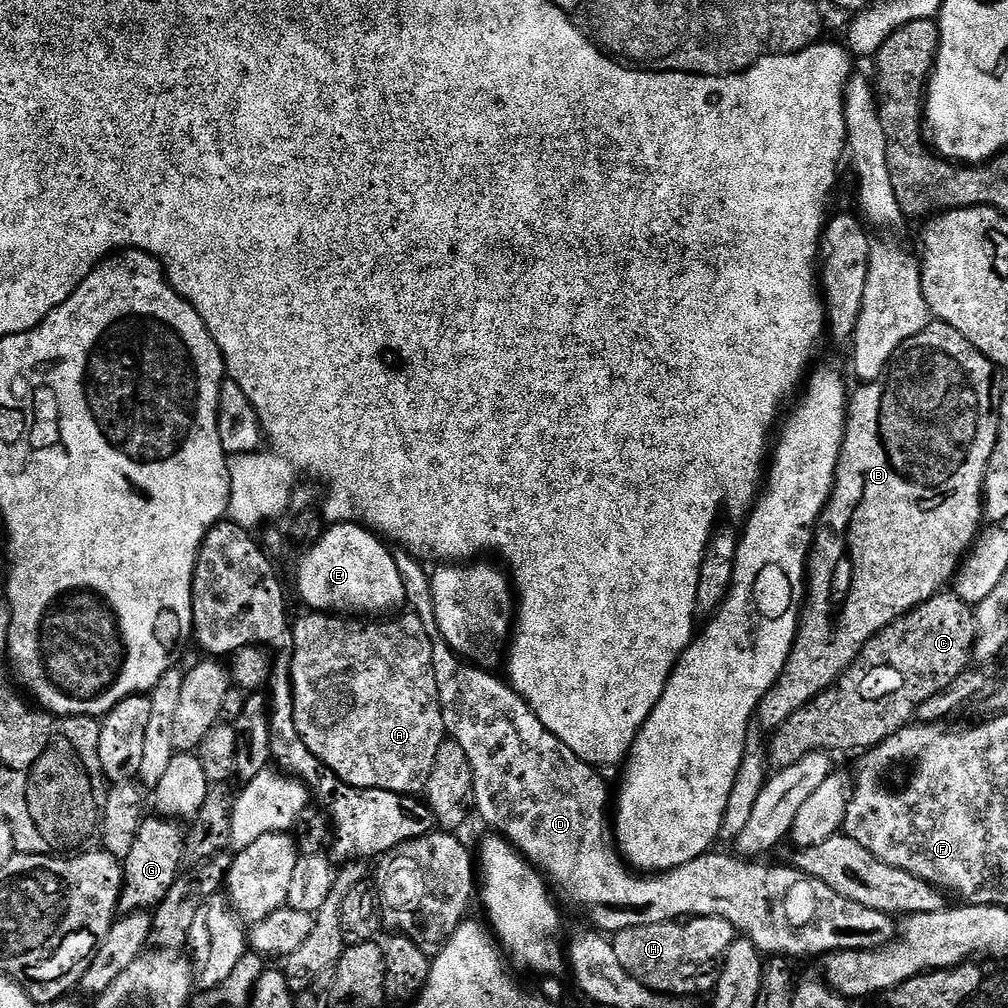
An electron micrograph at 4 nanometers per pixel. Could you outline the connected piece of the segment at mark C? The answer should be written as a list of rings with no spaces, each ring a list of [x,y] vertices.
[[[954,590],[935,592],[926,603],[920,604],[917,608],[913,608],[911,612],[906,612],[904,615],[899,616],[893,624],[887,624],[881,632],[872,636],[870,642],[860,651],[860,657],[836,679],[832,687],[815,696],[809,704],[802,706],[802,710],[790,714],[790,718],[786,718],[786,722],[782,722],[782,726],[771,733],[772,741],[769,739],[766,744],[767,763],[773,769],[779,770],[786,766],[794,766],[794,762],[798,762],[798,758],[806,758],[806,754],[811,752],[837,754],[836,752],[852,752],[855,748],[860,748],[859,750],[875,748],[877,744],[881,744],[883,740],[893,736],[900,728],[907,728],[909,724],[913,723],[918,706],[922,706],[922,702],[926,702],[926,698],[931,698],[933,694],[938,694],[938,690],[948,688],[954,682],[954,678],[958,678],[958,674],[966,671],[969,667],[968,660],[970,661],[973,657],[972,646],[975,642],[976,618],[969,601],[958,598],[958,594]]]

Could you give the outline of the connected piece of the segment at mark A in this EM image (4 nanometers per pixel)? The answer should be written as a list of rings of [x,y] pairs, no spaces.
[[[309,611],[300,621],[291,625],[292,629],[292,693],[294,694],[294,722],[302,742],[330,769],[341,785],[353,788],[373,788],[401,794],[416,794],[423,789],[430,770],[434,766],[434,754],[446,738],[444,719],[438,698],[438,682],[434,678],[434,654],[430,638],[417,616],[405,614],[397,620],[388,620],[385,624],[367,624],[364,618],[345,618],[339,614]]]

